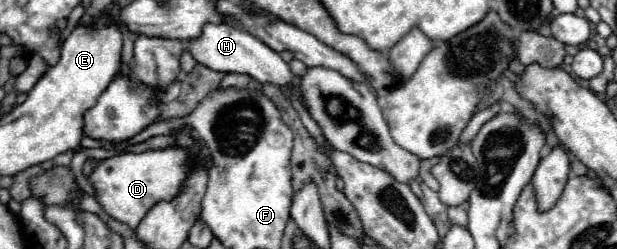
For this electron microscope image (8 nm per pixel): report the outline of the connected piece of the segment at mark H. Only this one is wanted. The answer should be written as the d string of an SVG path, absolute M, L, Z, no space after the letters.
M206 24L202 36L196 40L190 40L188 50L200 64L210 66L210 70L218 70L218 72L226 72L226 74L230 74L230 72L248 74L250 78L258 80L260 84L278 86L288 100L296 96L304 104L304 96L300 94L300 76L292 74L290 66L268 44L264 44L262 40L258 40L256 36L248 34L246 30L242 30L234 24Z

